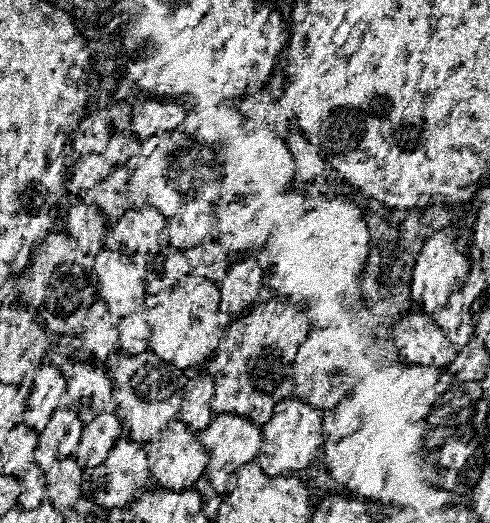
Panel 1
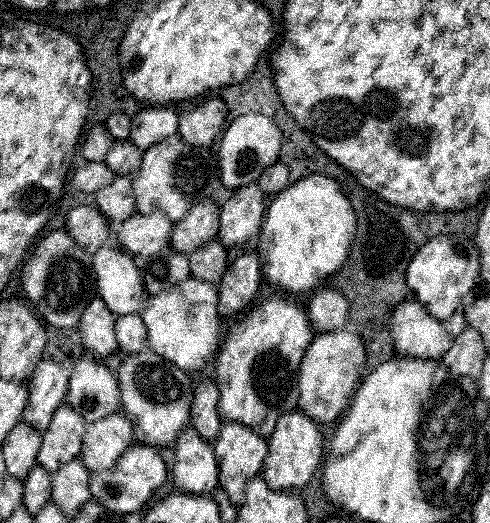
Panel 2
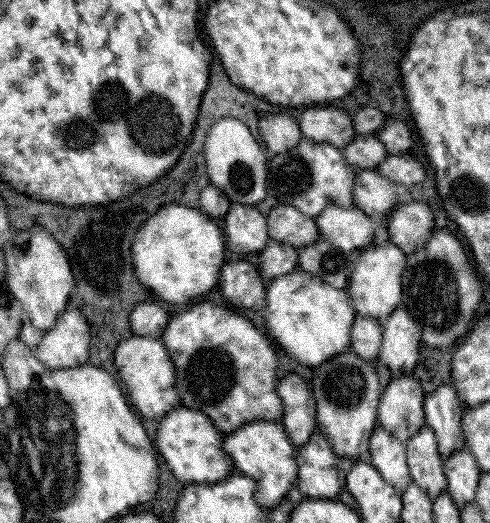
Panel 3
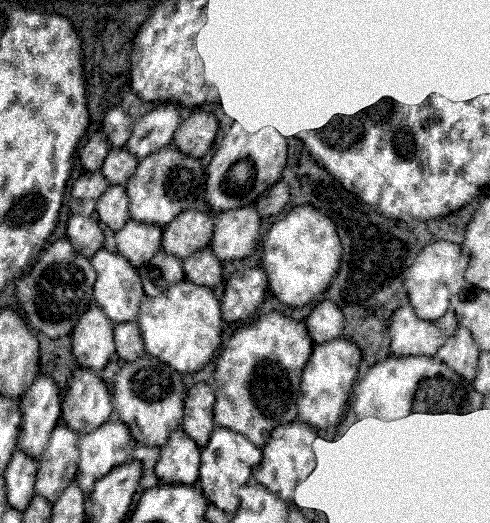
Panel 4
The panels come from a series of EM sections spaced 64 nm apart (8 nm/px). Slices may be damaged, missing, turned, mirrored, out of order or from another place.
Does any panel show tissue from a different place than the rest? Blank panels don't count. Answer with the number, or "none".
none

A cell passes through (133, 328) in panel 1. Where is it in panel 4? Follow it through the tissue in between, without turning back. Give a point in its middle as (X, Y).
(129, 346)

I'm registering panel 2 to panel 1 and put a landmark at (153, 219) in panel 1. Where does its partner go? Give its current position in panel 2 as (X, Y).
(159, 224)

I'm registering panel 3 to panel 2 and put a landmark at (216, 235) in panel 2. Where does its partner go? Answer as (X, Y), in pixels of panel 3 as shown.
(270, 236)

